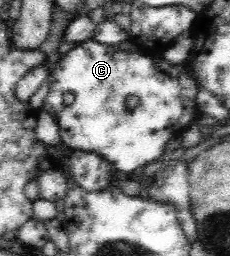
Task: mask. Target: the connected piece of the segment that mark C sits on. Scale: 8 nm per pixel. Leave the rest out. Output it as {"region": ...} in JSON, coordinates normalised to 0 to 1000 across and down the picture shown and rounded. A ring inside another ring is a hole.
{"region":[[[391,152],[274,188],[261,223],[213,270],[226,277],[222,313],[209,316],[222,352],[178,426],[217,449],[257,449],[265,555],[313,582],[448,605],[535,680],[578,680],[596,656],[691,625],[717,598],[735,547],[787,523],[822,473],[848,469],[861,449],[848,402],[852,320],[817,301],[813,254],[739,246],[670,207],[517,199],[483,176]],[[291,363],[322,375],[322,398],[304,414],[274,402],[274,367]],[[552,375],[596,375],[609,395],[609,414],[578,441],[552,441],[543,426]]]}

